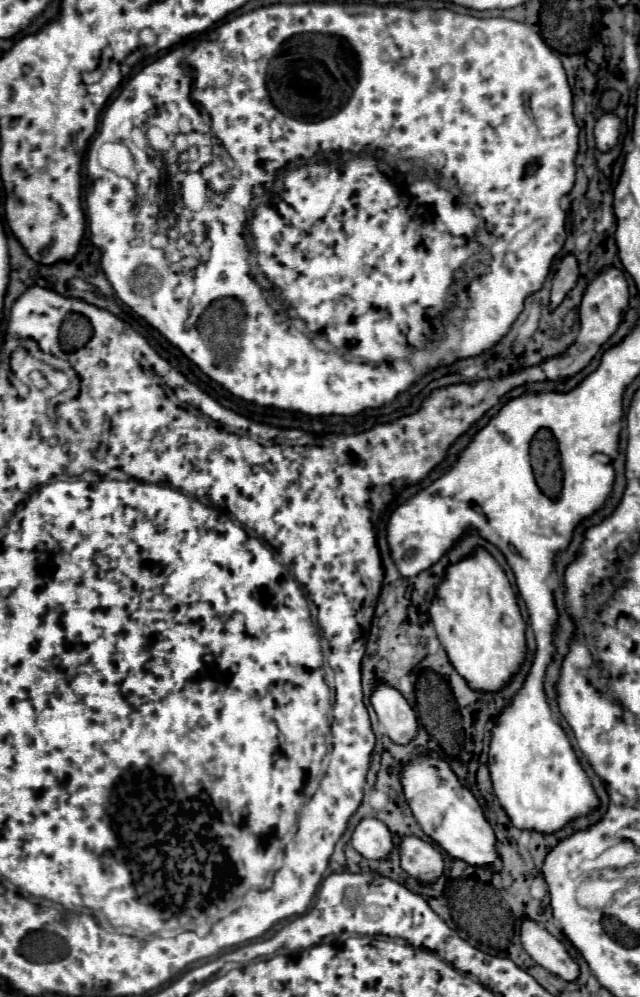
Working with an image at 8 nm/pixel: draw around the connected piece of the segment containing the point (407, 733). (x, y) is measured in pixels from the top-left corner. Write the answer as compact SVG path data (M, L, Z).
M376 678L374 690L370 694L370 704L378 714L378 722L384 732L396 744L408 744L416 736L416 714L406 698L384 680Z

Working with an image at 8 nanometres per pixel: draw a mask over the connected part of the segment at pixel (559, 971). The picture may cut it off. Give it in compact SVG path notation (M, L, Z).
M522 918L520 924L520 942L524 950L534 958L536 964L548 972L560 976L562 980L576 980L578 964L568 956L560 940L556 940L546 928L530 918Z

